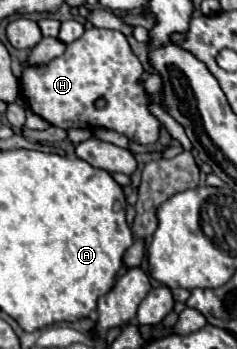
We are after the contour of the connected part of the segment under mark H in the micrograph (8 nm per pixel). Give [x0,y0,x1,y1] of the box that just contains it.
[20,29,160,145]

